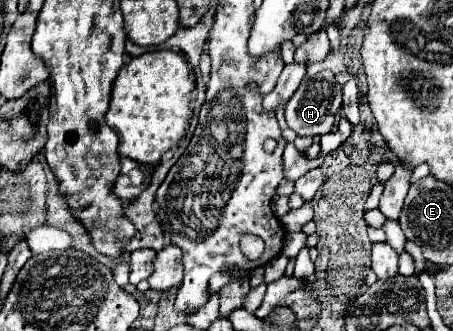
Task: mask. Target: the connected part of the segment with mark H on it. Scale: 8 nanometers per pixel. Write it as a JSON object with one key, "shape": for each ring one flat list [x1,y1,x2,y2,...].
{"shape":[[321,71,315,77,305,77,295,95,285,107,285,121,299,137,319,137,331,131,335,123,335,113,341,105,341,85,335,81,331,71]]}

